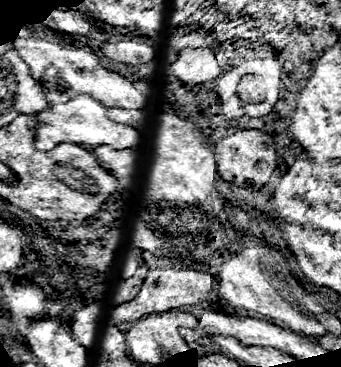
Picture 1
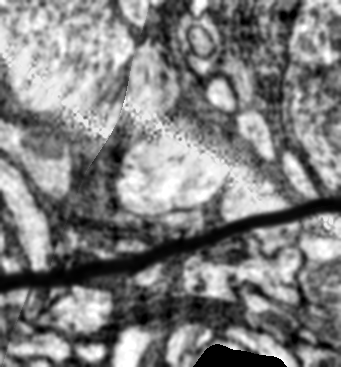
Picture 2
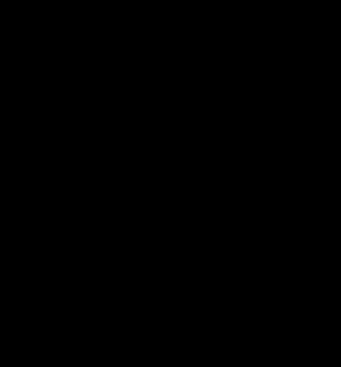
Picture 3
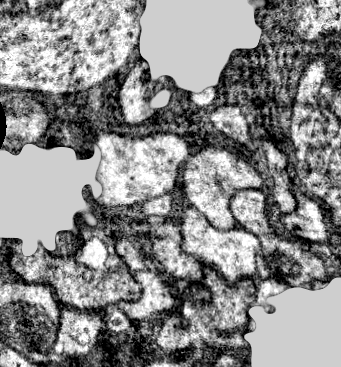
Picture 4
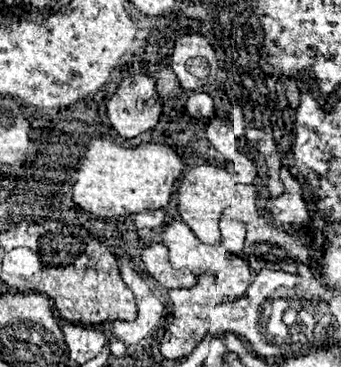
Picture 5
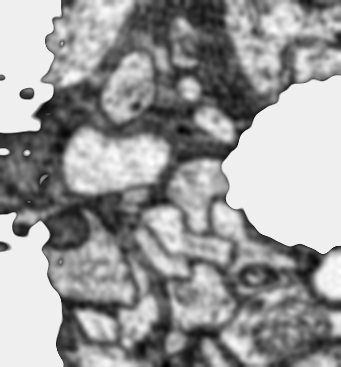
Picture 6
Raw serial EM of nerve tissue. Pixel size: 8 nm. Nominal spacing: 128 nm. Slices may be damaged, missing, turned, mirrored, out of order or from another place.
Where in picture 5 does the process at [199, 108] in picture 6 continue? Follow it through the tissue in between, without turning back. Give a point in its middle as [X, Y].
[225, 137]

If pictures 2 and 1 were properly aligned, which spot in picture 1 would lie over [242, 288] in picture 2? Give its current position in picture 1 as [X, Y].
[15, 183]

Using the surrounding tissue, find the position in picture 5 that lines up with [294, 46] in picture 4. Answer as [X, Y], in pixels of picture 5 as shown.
[293, 41]

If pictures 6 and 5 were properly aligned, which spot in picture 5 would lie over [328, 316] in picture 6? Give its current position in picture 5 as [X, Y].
[327, 313]

